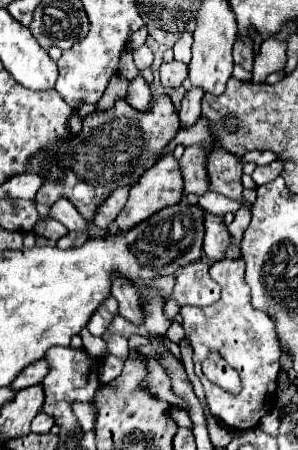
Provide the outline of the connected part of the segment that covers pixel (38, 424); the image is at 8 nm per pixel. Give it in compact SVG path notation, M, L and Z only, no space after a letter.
M39 412L39 414L33 418L33 422L31 422L31 432L35 432L35 434L49 432L53 424L55 424L55 420L53 420L51 416L47 416L45 412Z

